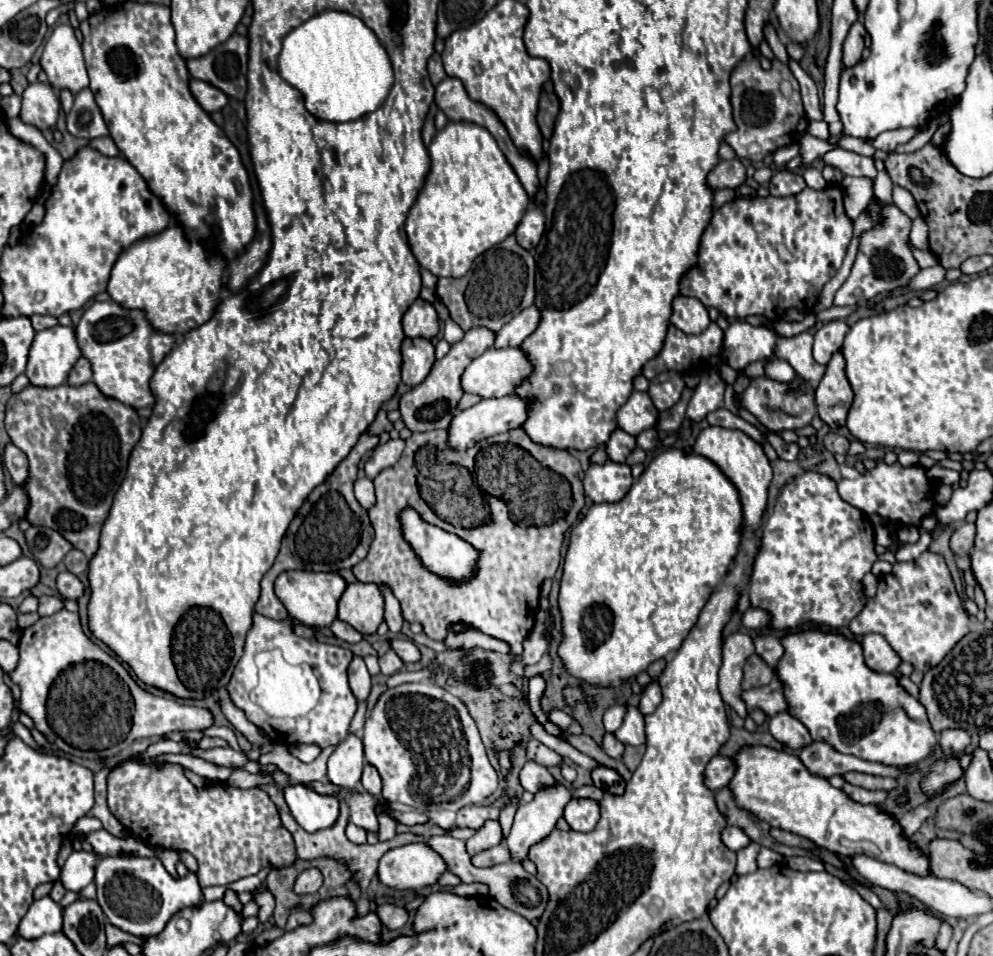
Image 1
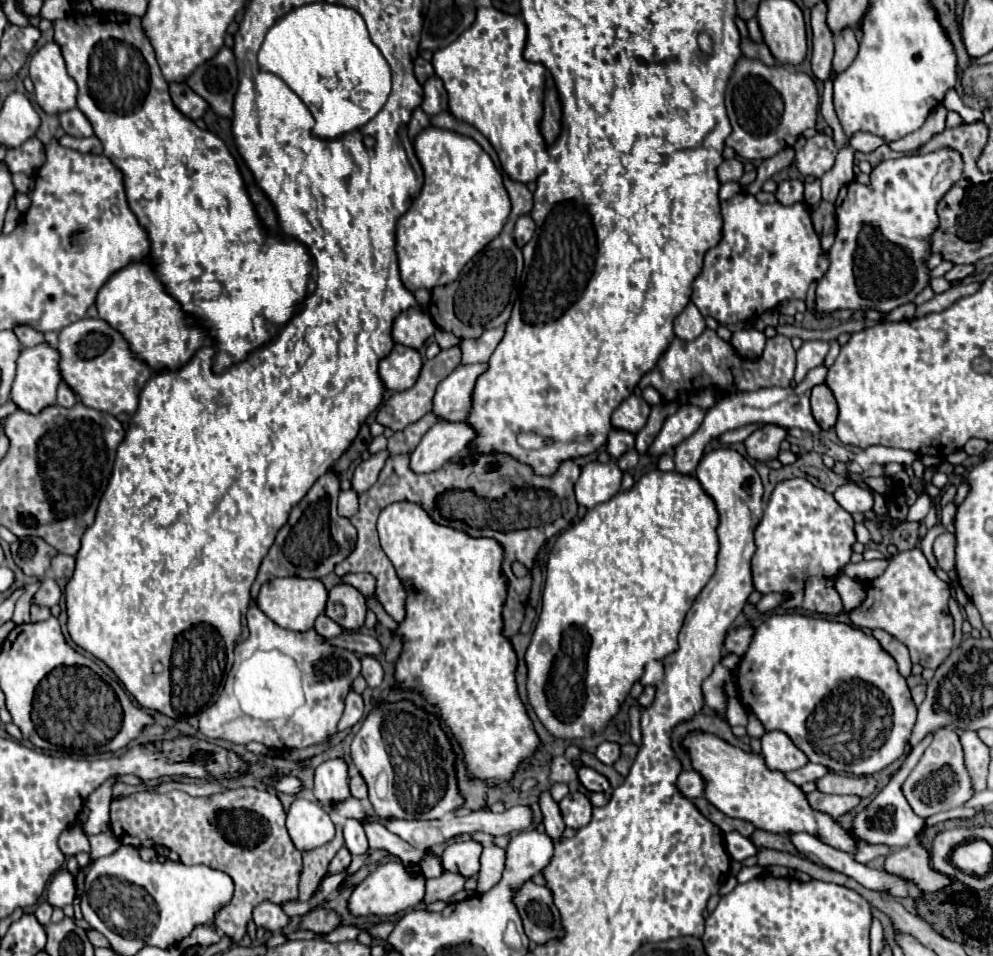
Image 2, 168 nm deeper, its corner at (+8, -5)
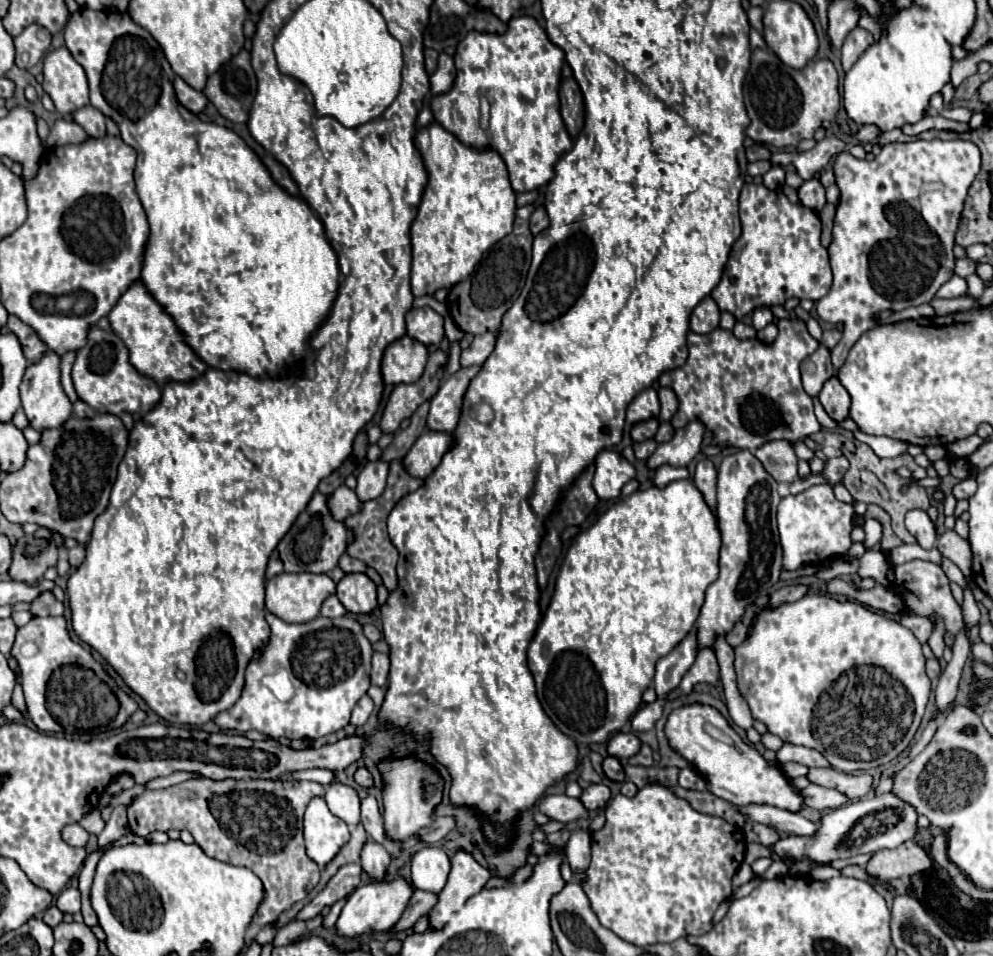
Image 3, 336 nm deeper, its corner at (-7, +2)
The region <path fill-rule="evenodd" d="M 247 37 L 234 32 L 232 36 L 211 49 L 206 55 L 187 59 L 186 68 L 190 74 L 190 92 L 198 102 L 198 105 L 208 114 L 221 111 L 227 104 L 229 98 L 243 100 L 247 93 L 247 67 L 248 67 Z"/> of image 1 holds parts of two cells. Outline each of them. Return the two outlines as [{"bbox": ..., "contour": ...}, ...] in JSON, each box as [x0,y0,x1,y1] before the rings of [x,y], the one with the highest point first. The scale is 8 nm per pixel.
[{"bbox":[187,32,249,100],"contour":[[[234,32],[228,40],[211,49],[206,55],[187,59],[188,74],[190,74],[190,78],[205,81],[220,89],[228,98],[243,100],[247,93],[248,47],[249,40],[247,37],[242,37],[242,35]]]},{"bbox":[189,78,229,114],"contour":[[[191,78],[189,87],[198,105],[208,114],[221,111],[229,100],[227,95],[220,91],[220,89],[213,87],[213,85],[205,81],[199,81],[199,79]]]}]

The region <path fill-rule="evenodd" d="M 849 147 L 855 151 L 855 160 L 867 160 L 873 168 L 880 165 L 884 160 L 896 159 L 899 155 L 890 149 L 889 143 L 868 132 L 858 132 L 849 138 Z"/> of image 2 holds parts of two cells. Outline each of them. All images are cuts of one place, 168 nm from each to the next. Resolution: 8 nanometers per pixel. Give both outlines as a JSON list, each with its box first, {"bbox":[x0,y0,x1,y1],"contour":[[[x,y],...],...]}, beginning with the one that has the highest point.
[{"bbox":[849,132,886,153],"contour":[[[858,132],[855,136],[849,138],[849,147],[852,147],[855,152],[870,153],[874,152],[886,143],[886,140],[881,139],[881,136],[875,136],[868,132]]]},{"bbox":[855,143,899,168],"contour":[[[889,143],[880,146],[877,150],[870,153],[855,152],[856,161],[867,160],[873,168],[876,168],[876,165],[880,165],[884,160],[896,159],[899,154],[890,149]]]}]

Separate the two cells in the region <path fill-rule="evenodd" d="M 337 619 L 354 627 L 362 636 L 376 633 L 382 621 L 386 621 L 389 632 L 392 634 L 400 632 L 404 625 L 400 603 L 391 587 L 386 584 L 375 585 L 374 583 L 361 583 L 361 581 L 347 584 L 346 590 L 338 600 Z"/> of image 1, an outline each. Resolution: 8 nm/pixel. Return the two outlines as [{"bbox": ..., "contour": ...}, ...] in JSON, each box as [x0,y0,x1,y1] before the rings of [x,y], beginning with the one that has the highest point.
[{"bbox":[337,583,384,635],"contour":[[[374,583],[347,584],[338,600],[337,619],[341,619],[364,635],[376,633],[383,621],[384,597]]]},{"bbox":[378,584,404,634],"contour":[[[378,584],[381,595],[384,597],[384,615],[383,621],[386,621],[392,634],[397,634],[401,631],[404,625],[404,618],[401,615],[401,608],[398,599],[392,592],[390,586],[386,584]]]}]

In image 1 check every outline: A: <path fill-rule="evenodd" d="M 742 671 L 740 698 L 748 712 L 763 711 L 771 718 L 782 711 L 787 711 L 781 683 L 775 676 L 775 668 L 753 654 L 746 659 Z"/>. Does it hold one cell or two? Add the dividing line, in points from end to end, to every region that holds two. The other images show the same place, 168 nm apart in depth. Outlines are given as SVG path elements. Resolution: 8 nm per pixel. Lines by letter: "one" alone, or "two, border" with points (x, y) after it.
A: two, border (774, 675), (763, 686), (742, 690)

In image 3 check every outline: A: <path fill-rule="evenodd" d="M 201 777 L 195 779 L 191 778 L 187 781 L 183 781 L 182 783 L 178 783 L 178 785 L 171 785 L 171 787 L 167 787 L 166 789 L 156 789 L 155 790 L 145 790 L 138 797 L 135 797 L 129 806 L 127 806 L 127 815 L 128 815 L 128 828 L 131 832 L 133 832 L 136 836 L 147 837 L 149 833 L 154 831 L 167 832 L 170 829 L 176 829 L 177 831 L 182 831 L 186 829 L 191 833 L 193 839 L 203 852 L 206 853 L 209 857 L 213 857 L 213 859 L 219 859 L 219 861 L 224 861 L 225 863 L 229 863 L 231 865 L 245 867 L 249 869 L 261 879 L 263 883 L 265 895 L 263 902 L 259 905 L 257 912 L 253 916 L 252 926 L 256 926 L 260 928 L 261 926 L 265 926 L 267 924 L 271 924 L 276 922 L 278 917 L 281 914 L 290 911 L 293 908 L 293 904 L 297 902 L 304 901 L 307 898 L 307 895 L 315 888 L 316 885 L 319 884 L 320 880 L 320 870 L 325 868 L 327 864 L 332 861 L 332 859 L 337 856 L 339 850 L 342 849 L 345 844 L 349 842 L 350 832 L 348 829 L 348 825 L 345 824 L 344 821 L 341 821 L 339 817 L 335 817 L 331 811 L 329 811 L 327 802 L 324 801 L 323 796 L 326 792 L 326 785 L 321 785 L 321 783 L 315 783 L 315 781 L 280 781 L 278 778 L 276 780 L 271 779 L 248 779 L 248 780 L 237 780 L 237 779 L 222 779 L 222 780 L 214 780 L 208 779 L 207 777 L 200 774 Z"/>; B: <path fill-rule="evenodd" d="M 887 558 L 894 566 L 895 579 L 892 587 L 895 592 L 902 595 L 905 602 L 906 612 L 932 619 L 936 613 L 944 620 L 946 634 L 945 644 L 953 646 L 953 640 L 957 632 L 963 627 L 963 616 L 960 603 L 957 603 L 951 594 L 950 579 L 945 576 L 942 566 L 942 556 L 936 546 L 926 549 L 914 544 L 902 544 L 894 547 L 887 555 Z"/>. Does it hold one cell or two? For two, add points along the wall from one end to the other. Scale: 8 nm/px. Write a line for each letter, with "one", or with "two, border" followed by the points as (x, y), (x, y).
A: two, border (322, 797), (320, 795), (315, 796), (307, 804), (302, 821), (305, 852), (320, 869)
B: two, border (894, 566), (916, 558), (935, 562), (940, 566)

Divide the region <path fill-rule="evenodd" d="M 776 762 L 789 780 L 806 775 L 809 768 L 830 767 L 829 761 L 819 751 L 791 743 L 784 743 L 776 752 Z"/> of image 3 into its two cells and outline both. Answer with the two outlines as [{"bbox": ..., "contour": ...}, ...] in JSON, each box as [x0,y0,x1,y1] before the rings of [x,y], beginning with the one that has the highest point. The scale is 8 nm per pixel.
[{"bbox":[776,743,830,768],"contour":[[[784,743],[783,747],[776,752],[776,762],[800,763],[801,765],[806,765],[808,768],[830,767],[829,761],[819,751],[809,747],[792,745],[791,743]]]},{"bbox":[778,762,809,779],"contour":[[[788,762],[788,763],[778,763],[779,769],[785,774],[788,779],[795,779],[796,777],[806,775],[809,772],[809,768],[806,765],[801,765],[800,763]]]}]

